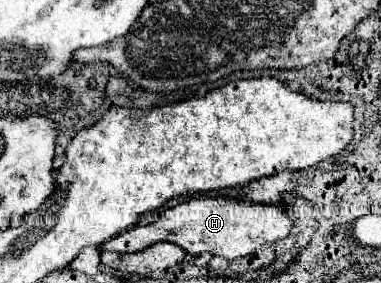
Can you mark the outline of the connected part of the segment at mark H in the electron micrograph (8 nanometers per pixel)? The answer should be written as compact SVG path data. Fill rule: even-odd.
M193 198L189 202L177 204L163 212L163 216L147 226L133 226L103 244L99 250L111 252L139 252L157 242L171 242L181 246L185 252L199 256L201 252L217 254L227 260L235 260L247 254L255 254L259 248L269 246L285 236L289 236L293 228L293 220L287 216L285 208L271 204L249 204L235 198Z

